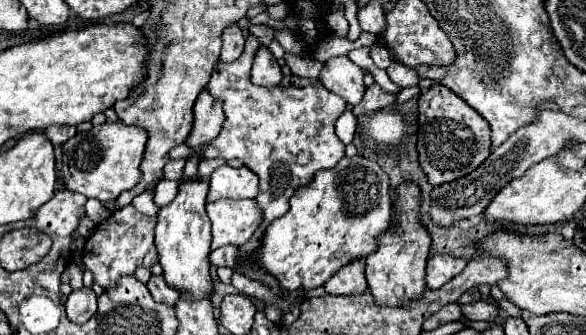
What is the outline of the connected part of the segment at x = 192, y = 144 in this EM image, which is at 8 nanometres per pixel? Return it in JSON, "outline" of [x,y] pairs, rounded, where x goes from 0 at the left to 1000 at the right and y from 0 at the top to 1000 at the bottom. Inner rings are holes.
{"outline":[[[350,269],[336,293],[336,304],[329,316],[329,340],[333,340],[329,388],[319,406],[316,430],[329,448],[326,472],[336,472],[343,484],[343,478],[350,478],[346,442],[374,406],[381,364],[384,364],[384,340],[381,340],[377,304],[360,293],[360,281]]]}

